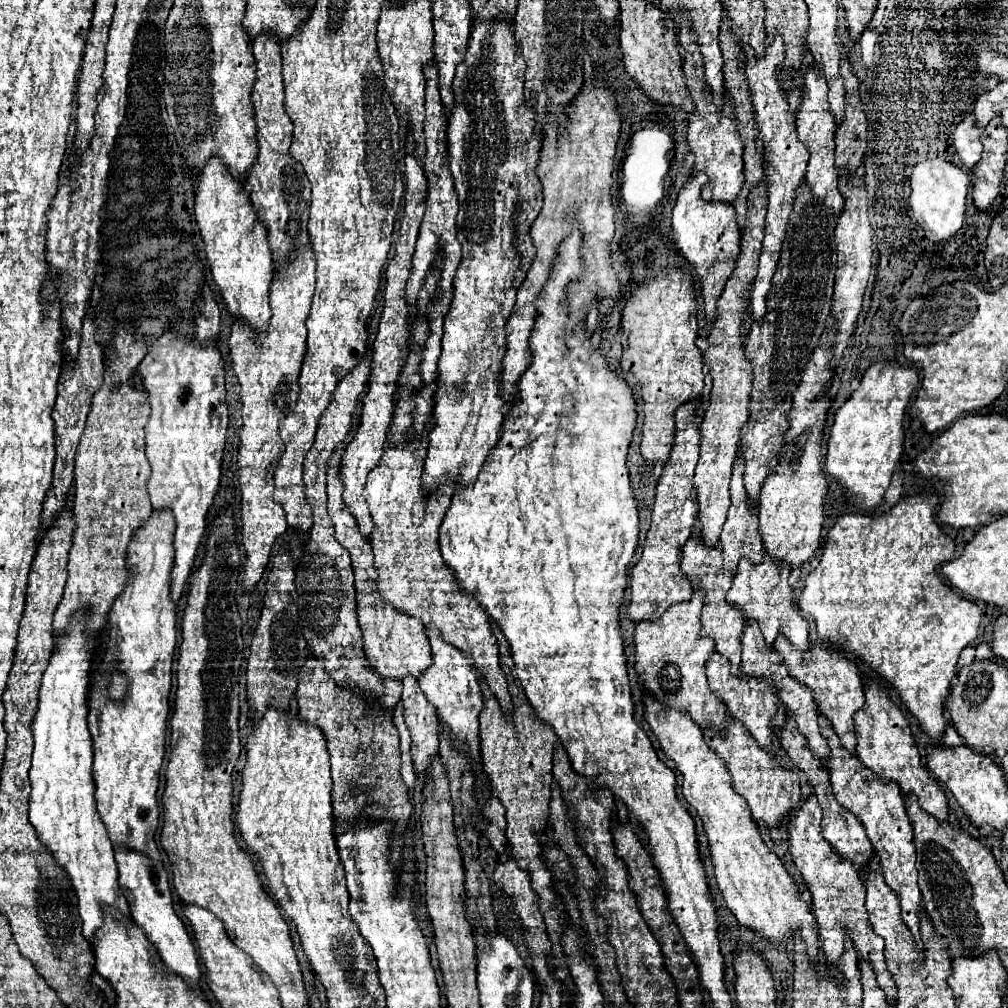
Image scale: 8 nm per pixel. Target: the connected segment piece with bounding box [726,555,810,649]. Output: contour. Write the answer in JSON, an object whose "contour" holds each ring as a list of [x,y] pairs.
{"contour":[[[766,557],[758,565],[750,565],[750,561],[742,559],[736,569],[736,577],[732,581],[730,591],[726,593],[726,599],[740,607],[744,613],[744,619],[756,619],[760,623],[762,635],[768,645],[774,643],[778,633],[784,633],[792,645],[798,649],[806,649],[808,643],[808,623],[806,619],[798,613],[796,603],[794,603],[794,593],[788,583],[790,577],[790,567],[778,565],[778,559]]]}

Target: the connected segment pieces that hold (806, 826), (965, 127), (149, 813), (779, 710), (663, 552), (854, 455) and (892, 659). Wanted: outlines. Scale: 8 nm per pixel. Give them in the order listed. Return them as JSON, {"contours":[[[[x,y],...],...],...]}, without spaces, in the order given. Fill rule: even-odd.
{"contours":[[[[814,793],[806,797],[800,807],[790,815],[788,819],[788,843],[790,843],[790,853],[794,859],[794,865],[800,869],[808,891],[812,893],[814,899],[814,913],[818,917],[818,935],[822,941],[822,951],[826,955],[826,961],[834,967],[844,953],[844,943],[846,937],[852,939],[854,949],[858,957],[866,957],[866,961],[874,967],[876,979],[880,987],[886,991],[886,997],[890,1005],[896,1003],[896,985],[894,979],[890,977],[884,961],[884,941],[872,931],[868,911],[864,907],[864,897],[866,889],[862,885],[862,879],[854,865],[850,861],[838,857],[834,853],[834,847],[822,837],[822,809],[818,805],[818,799]]],[[[968,115],[964,121],[960,121],[958,127],[956,127],[956,131],[954,131],[956,153],[960,155],[962,163],[966,167],[970,167],[970,169],[978,163],[980,153],[982,153],[980,135],[982,135],[982,129],[976,125],[974,115]]],[[[154,509],[140,529],[132,535],[126,555],[126,569],[130,581],[116,597],[108,613],[108,642],[104,657],[98,657],[90,689],[90,715],[88,729],[94,741],[94,783],[98,813],[108,829],[112,843],[136,849],[148,857],[160,857],[154,843],[158,829],[158,779],[164,759],[166,719],[170,713],[170,687],[172,687],[172,659],[176,649],[176,603],[170,601],[170,569],[174,567],[174,515],[168,509]],[[120,671],[128,679],[128,689],[122,701],[112,701],[108,695],[108,681],[114,672]]],[[[714,651],[706,661],[706,675],[710,689],[726,703],[728,713],[734,719],[740,719],[748,727],[748,731],[754,735],[758,745],[762,745],[768,753],[774,753],[776,749],[772,745],[772,733],[786,723],[786,709],[778,701],[778,693],[774,693],[774,685],[770,685],[770,681],[762,681],[762,677],[746,677],[746,673],[742,671],[738,675],[732,675],[730,661],[722,657],[718,651]]],[[[702,399],[688,401],[676,411],[676,439],[670,451],[668,461],[664,463],[662,477],[656,487],[656,503],[652,509],[652,525],[646,535],[646,545],[642,559],[632,569],[632,603],[628,605],[628,613],[634,621],[656,621],[660,615],[674,603],[686,601],[692,597],[692,583],[682,575],[680,561],[682,549],[688,537],[694,533],[698,501],[694,493],[694,469],[700,453],[700,403]]],[[[896,361],[872,363],[860,381],[860,387],[834,413],[826,453],[826,471],[838,479],[862,511],[874,509],[884,499],[892,473],[902,455],[904,411],[918,381],[918,369],[914,365],[900,365]]],[[[922,491],[918,495],[906,495],[904,499],[900,499],[894,507],[890,507],[890,511],[884,511],[880,515],[872,515],[872,513],[844,513],[836,519],[834,527],[828,531],[826,535],[826,545],[822,549],[822,557],[820,557],[820,563],[816,569],[812,569],[804,581],[804,589],[802,589],[802,595],[800,595],[800,609],[808,615],[812,615],[816,619],[816,629],[818,629],[818,637],[822,641],[830,641],[834,647],[838,647],[842,653],[854,653],[858,657],[864,659],[866,665],[870,665],[882,679],[890,681],[896,691],[900,693],[902,701],[906,703],[906,707],[910,709],[910,713],[920,721],[922,729],[934,737],[934,739],[940,739],[944,735],[944,729],[946,729],[946,719],[944,719],[944,699],[948,697],[950,693],[950,681],[956,677],[956,661],[958,661],[958,655],[960,651],[974,643],[976,639],[976,633],[978,633],[978,625],[980,625],[980,619],[982,619],[982,611],[980,607],[974,603],[974,601],[968,601],[964,599],[962,595],[958,595],[952,587],[948,587],[944,583],[944,579],[940,579],[940,565],[942,561],[950,561],[954,557],[954,541],[938,527],[936,519],[934,519],[934,509],[938,505],[938,495],[936,493],[930,493],[930,491]],[[872,525],[884,525],[884,529],[872,529]]]]}

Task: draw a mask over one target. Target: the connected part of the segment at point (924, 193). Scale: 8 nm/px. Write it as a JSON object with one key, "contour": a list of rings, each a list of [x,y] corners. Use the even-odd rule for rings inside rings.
{"contour":[[[936,157],[936,159],[926,159],[914,167],[910,207],[916,221],[922,225],[924,235],[930,241],[944,241],[960,231],[964,223],[968,189],[970,189],[970,175],[966,175],[960,167],[948,161]]]}

